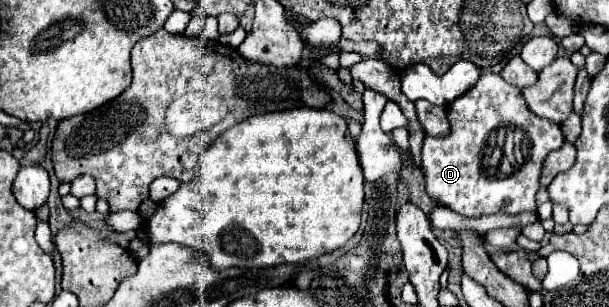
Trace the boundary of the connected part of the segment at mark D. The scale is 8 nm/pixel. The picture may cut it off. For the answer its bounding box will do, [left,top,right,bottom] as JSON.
[422,73,564,217]

